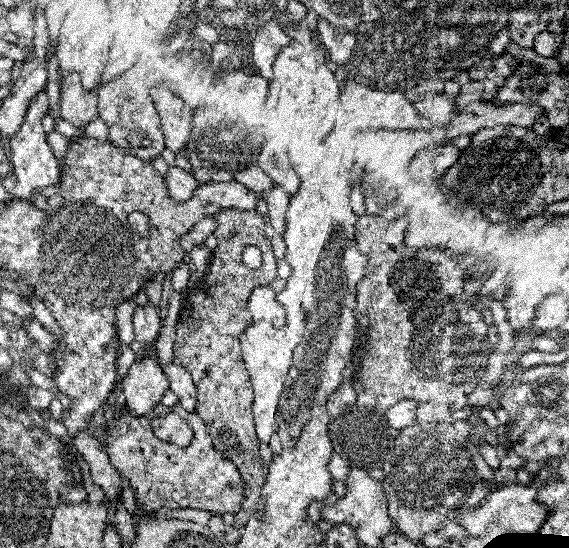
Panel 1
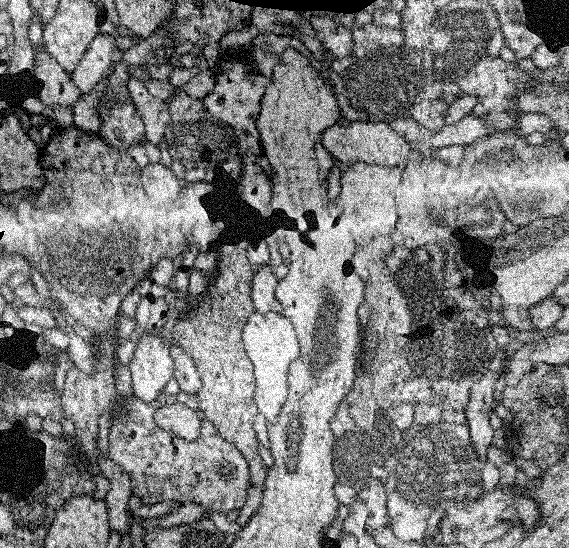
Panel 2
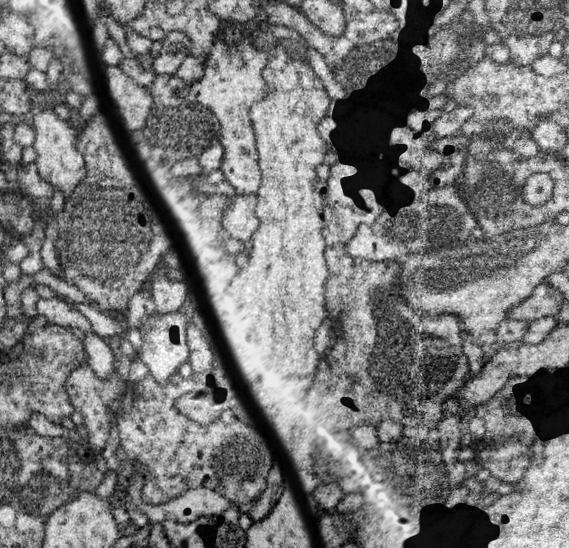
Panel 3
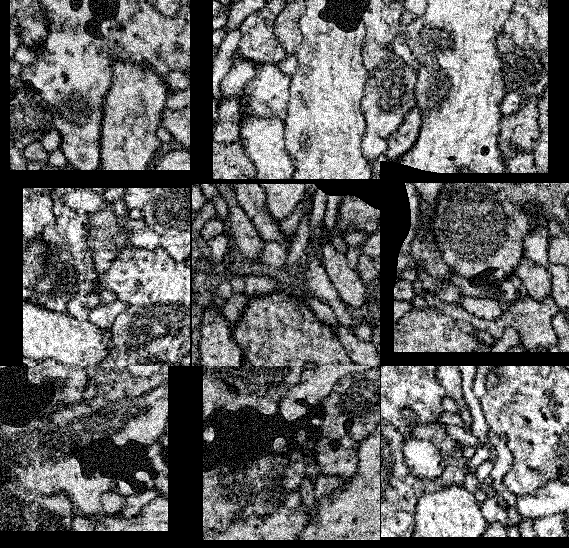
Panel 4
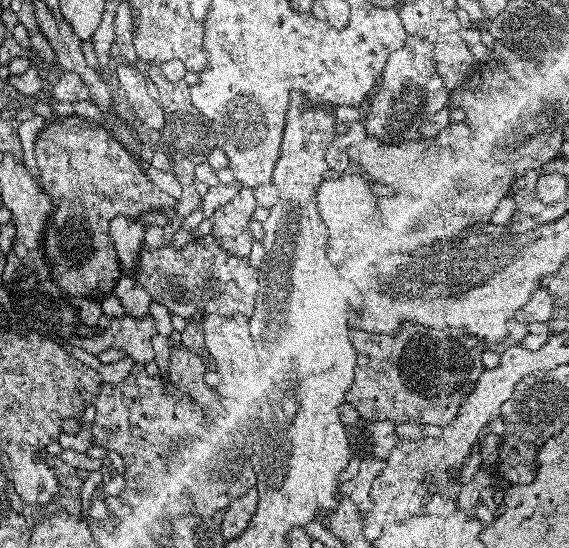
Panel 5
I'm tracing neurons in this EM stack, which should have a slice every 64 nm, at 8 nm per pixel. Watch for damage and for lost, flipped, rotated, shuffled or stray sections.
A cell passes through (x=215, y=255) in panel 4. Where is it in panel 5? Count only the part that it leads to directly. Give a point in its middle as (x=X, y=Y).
(x=18, y=66)

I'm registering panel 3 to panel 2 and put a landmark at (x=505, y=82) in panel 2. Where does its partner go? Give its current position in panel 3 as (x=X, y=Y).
(x=503, y=90)

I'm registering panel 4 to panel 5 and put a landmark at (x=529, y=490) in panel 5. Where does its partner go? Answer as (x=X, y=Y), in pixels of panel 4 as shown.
(x=344, y=490)

